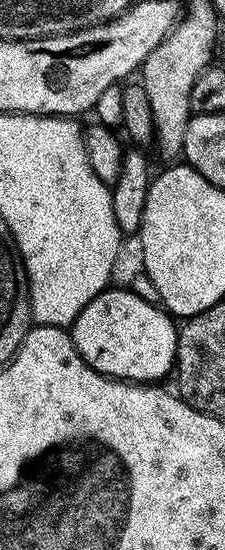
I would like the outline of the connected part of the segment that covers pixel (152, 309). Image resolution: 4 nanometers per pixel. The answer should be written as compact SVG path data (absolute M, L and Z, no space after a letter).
M116 287L99 292L70 326L78 354L93 370L114 380L137 384L163 381L160 379L173 371L176 362L177 325L159 303L151 304L136 292Z

